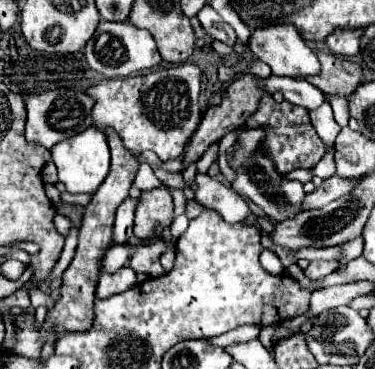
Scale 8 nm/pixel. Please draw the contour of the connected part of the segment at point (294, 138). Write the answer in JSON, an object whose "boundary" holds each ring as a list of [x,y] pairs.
{"boundary":[[[263,95],[263,101],[259,101],[259,109],[247,119],[245,127],[249,127],[249,129],[267,127],[267,139],[263,139],[263,151],[271,153],[271,159],[275,161],[275,169],[279,169],[281,175],[287,175],[289,171],[299,169],[299,167],[313,169],[329,149],[319,139],[317,131],[313,129],[307,109],[289,105],[287,101],[283,101],[279,105],[273,101],[271,95]]]}

